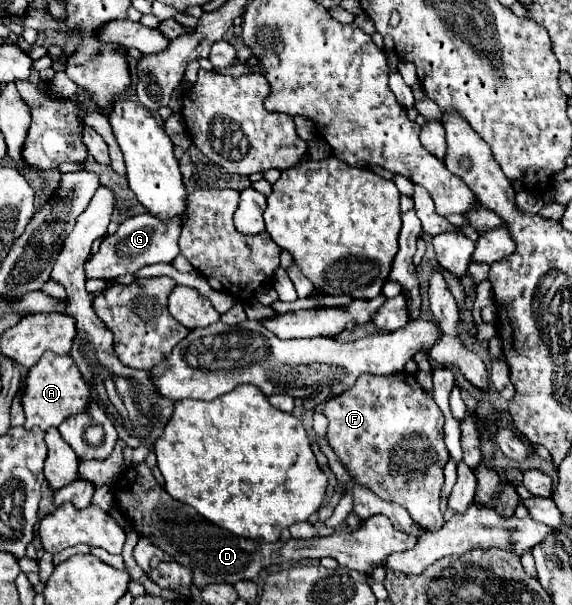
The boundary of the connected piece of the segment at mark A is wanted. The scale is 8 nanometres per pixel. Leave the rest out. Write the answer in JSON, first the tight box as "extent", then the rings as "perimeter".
{"extent":[23,352,89,430],"perimeter":[[[45,352],[41,360],[27,372],[23,380],[23,412],[25,412],[25,428],[31,430],[33,426],[39,426],[41,430],[49,430],[53,426],[59,426],[65,418],[81,412],[87,408],[89,402],[89,388],[85,380],[81,380],[81,374],[77,372],[77,366],[69,356],[57,356],[53,352]]]}

